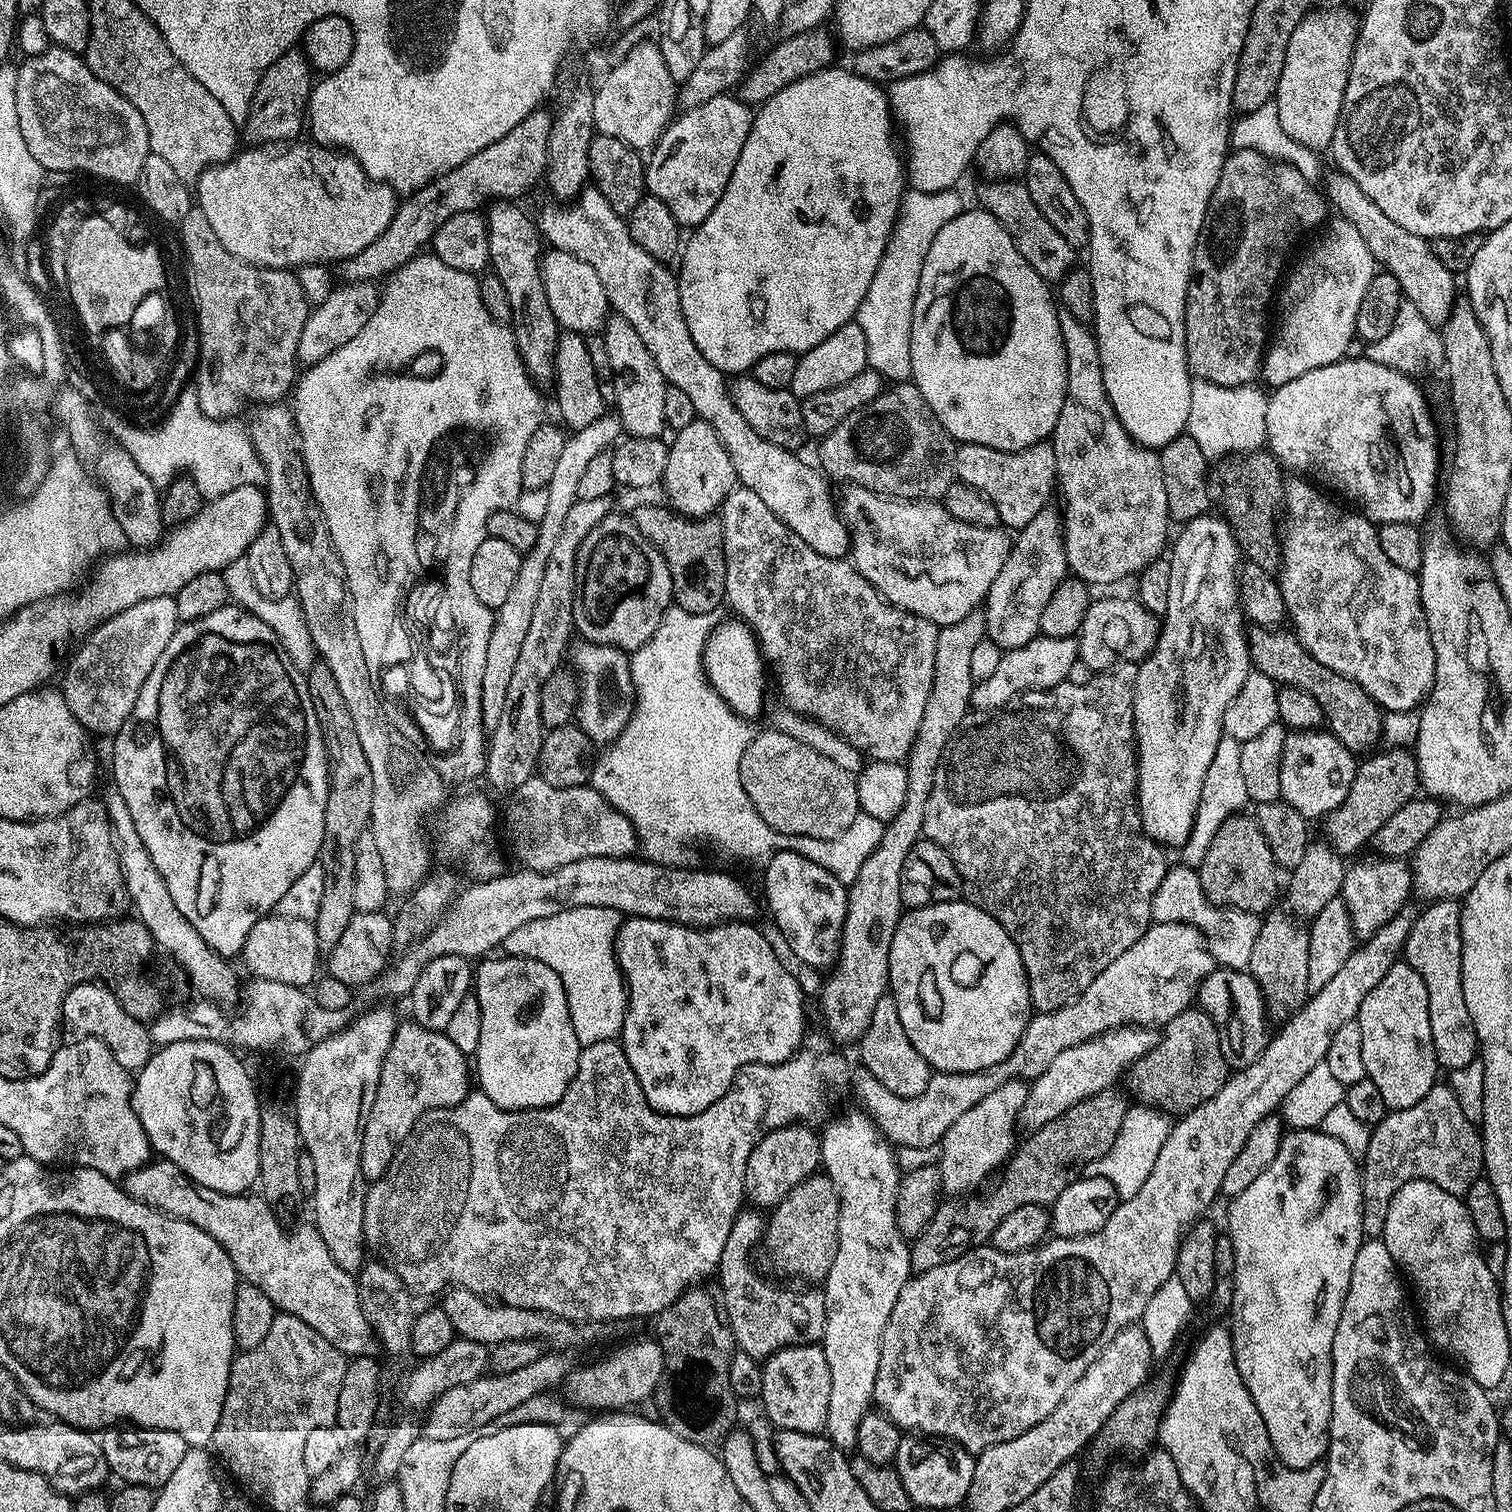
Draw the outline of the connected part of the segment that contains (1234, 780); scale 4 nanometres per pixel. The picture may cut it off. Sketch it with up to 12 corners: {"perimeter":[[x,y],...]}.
{"perimeter":[[1221,735],[1202,782],[1185,865],[1198,866],[1226,818],[1249,803],[1241,741]]}

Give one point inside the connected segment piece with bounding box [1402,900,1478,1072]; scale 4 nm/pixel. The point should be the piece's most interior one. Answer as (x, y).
(1434, 946)

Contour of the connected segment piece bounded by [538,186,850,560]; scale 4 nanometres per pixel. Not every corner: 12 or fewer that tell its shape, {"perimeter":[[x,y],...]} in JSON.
{"perimeter":[[595,186],[538,215],[806,546],[850,552],[829,477],[738,414],[680,281]]}

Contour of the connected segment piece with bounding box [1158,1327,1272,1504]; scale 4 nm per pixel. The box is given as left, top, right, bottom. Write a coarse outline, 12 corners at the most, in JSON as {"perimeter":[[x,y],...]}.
{"perimeter":[[1212,1328],[1188,1356],[1160,1423],[1199,1504],[1208,1456],[1272,1445]]}

